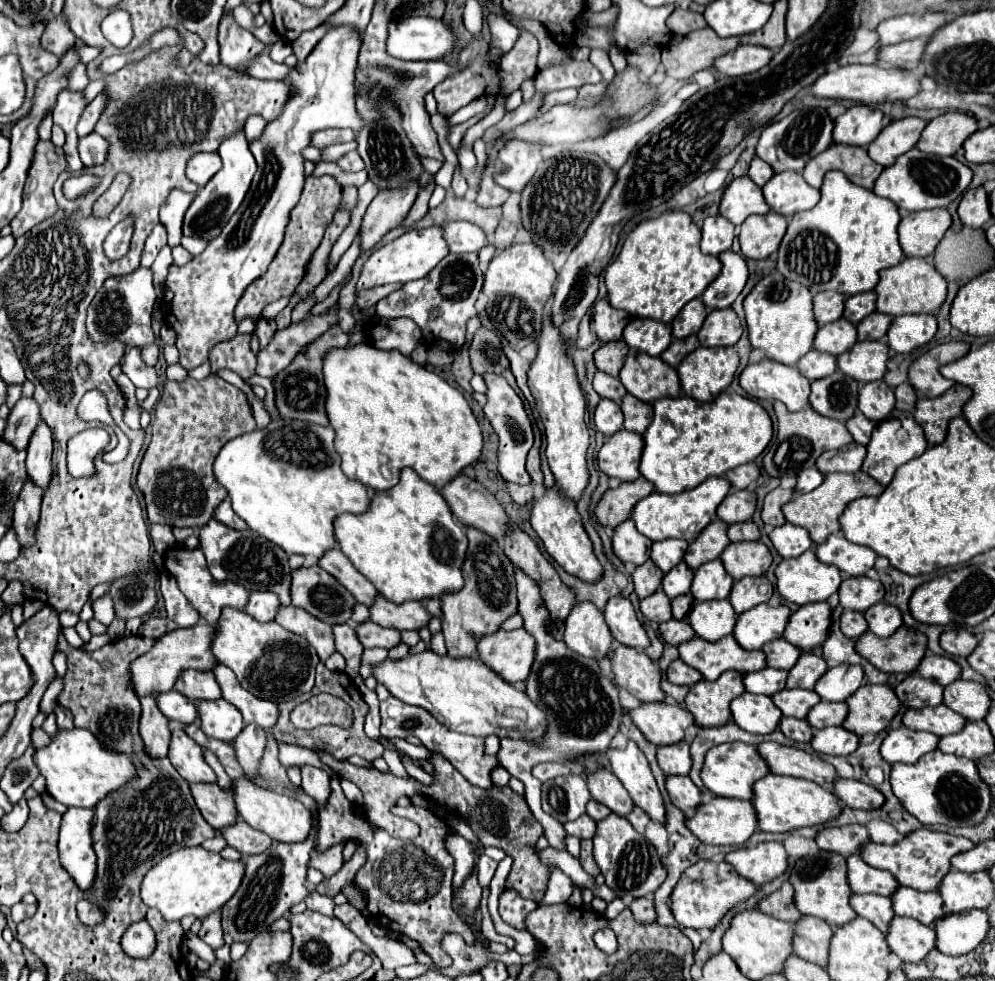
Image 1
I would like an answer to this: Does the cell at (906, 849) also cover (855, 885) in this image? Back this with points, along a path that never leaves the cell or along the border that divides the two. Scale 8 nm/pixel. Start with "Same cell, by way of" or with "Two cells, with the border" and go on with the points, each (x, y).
Two cells, with the border (858, 853), (868, 865), (889, 871), (896, 878), (899, 885)

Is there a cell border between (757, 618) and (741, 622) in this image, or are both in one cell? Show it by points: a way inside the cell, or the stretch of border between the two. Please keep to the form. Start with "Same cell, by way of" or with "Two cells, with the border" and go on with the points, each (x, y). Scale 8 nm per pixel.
Same cell, by way of (748, 617)

